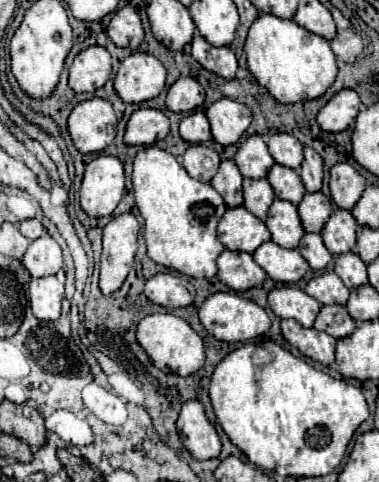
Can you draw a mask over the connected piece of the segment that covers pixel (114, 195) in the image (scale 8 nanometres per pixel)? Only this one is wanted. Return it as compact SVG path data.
M97 155L87 167L81 183L81 207L89 217L105 217L115 211L125 191L125 173L119 157L113 155Z

